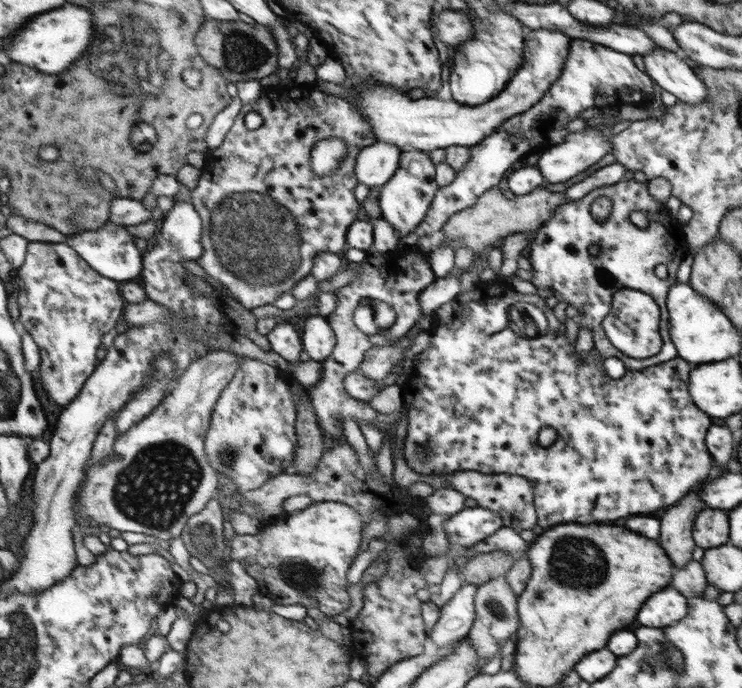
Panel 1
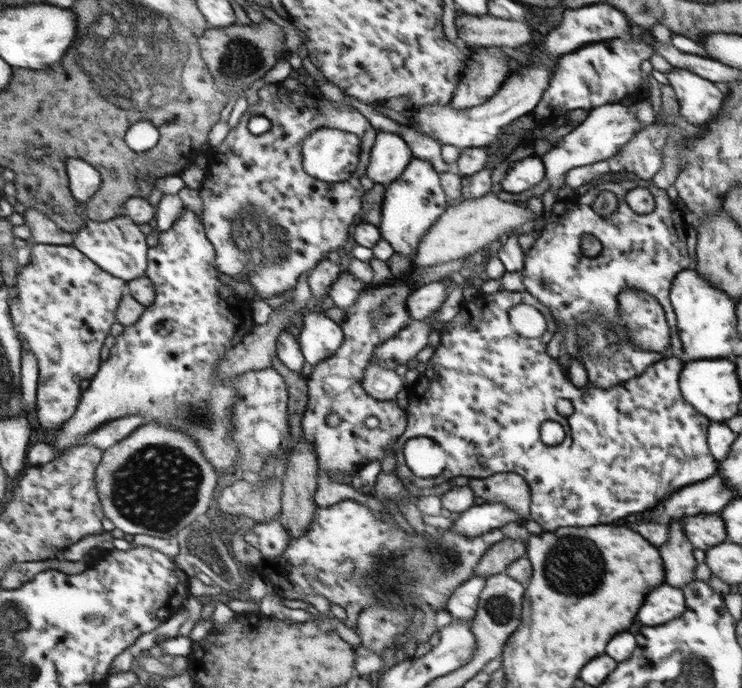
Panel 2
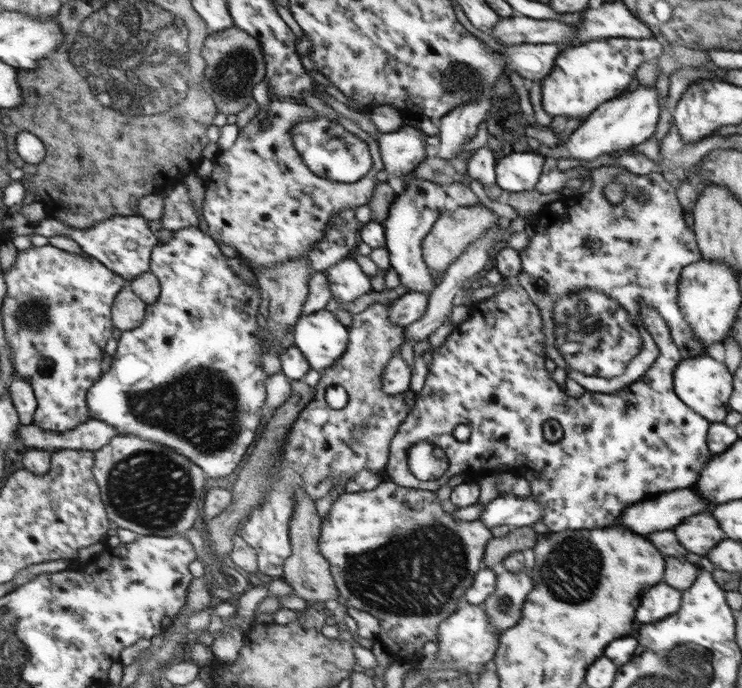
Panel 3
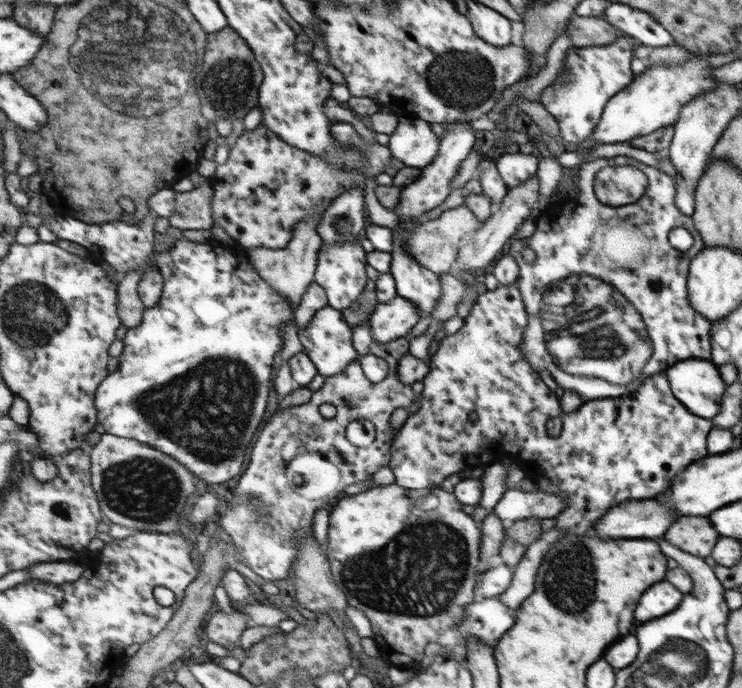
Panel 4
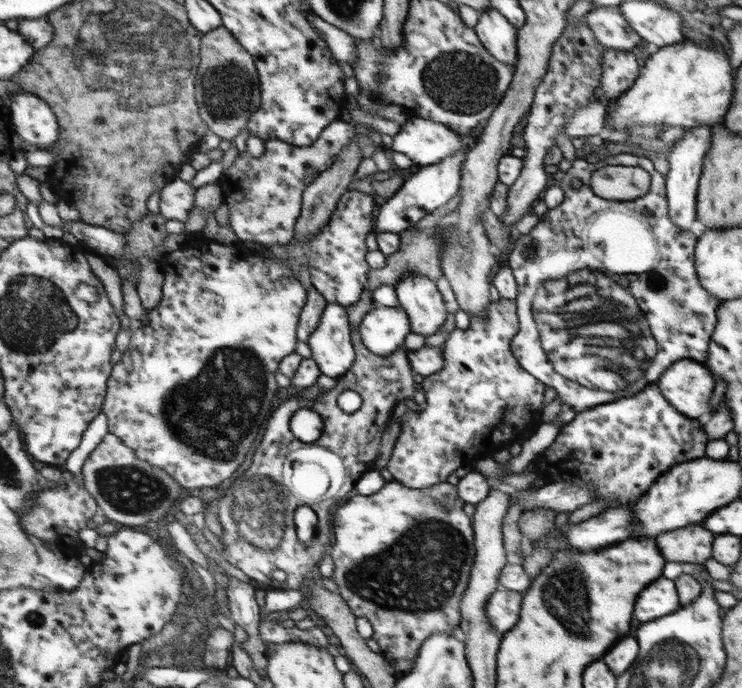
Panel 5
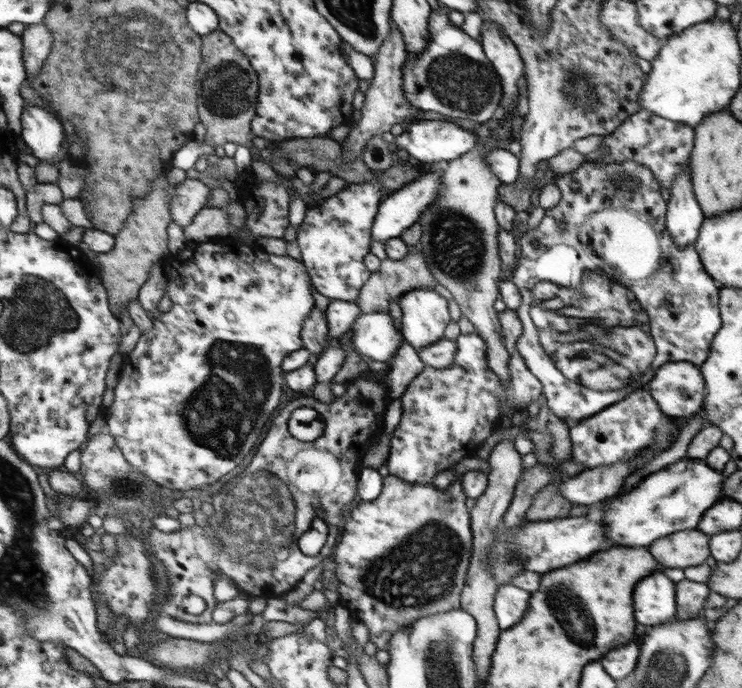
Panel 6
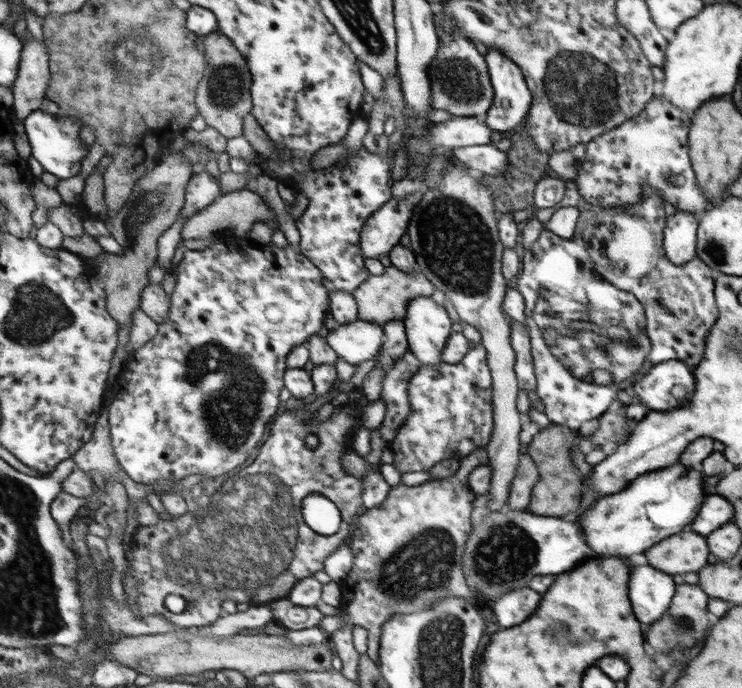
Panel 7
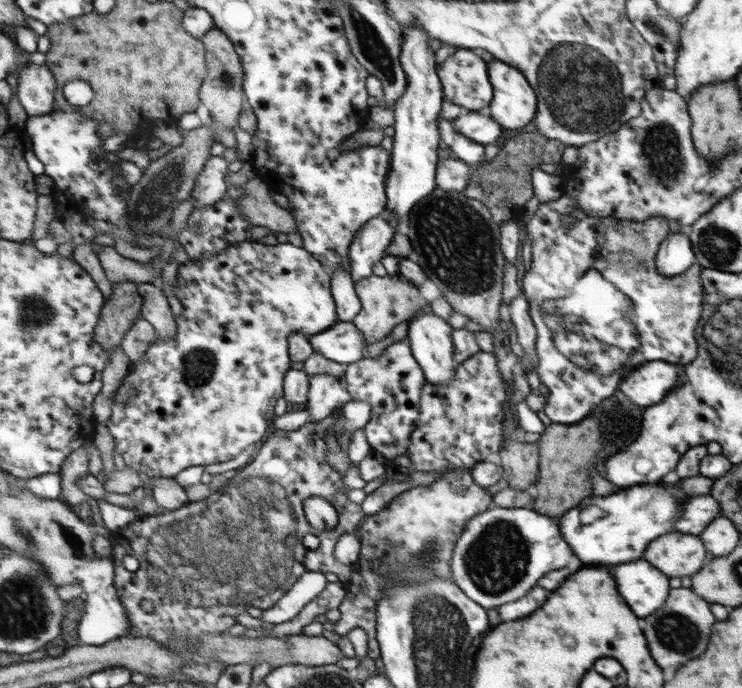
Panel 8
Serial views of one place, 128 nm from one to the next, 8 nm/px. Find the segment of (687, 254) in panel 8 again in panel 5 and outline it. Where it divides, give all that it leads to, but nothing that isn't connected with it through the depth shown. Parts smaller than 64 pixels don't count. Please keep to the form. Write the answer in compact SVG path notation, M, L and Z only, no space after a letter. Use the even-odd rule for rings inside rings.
M698 126L696 128L685 129L685 135L682 136L670 154L667 160L670 162L670 171L666 174L669 192L669 212L670 220L682 228L682 230L692 230L693 223L696 222L697 210L697 188L699 179L702 175L704 155L710 147L712 141L712 126Z

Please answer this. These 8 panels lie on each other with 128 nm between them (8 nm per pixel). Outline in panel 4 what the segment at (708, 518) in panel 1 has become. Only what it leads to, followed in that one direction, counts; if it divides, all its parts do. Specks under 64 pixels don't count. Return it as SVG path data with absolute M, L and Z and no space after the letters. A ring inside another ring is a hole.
M678 518L678 524L670 528L670 536L664 536L676 548L694 552L694 556L710 556L717 545L718 531L708 518Z

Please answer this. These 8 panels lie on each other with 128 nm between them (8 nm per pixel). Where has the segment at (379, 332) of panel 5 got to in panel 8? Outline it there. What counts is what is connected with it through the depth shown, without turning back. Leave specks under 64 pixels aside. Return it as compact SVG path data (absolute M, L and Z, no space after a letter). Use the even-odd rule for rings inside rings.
M338 320L328 330L310 336L310 344L313 352L342 365L367 357L365 334L352 321Z

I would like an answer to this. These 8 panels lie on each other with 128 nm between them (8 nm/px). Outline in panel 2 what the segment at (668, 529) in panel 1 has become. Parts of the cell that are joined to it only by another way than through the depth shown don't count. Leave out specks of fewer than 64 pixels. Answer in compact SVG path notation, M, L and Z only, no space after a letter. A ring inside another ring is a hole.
M674 522L668 526L670 528L670 542L666 546L662 546L662 558L666 560L666 584L674 584L676 588L684 586L684 584L692 584L695 581L695 575L697 572L697 562L694 560L694 554L692 554L692 544L686 540L684 532L682 532L682 526L680 522Z

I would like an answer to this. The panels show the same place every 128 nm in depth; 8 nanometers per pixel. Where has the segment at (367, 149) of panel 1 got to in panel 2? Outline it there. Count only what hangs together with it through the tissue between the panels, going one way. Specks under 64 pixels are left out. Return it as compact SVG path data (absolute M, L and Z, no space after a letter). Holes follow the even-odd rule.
M378 129L366 172L374 183L388 185L400 179L415 156L408 143L397 134Z

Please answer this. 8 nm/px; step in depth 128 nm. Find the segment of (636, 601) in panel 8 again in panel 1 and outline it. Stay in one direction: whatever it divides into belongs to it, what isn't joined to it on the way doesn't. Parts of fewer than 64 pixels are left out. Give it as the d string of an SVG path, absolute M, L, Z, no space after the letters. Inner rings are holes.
M664 588L642 608L642 616L638 616L642 626L650 628L662 628L670 626L672 622L680 622L689 614L688 600L676 590L676 588Z

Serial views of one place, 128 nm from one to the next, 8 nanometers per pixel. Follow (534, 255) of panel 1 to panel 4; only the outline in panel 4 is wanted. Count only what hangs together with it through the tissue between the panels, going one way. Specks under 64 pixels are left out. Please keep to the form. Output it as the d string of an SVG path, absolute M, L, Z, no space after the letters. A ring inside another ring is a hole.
M626 156L585 160L579 168L578 174L572 179L578 194L572 198L568 197L563 203L550 202L534 220L536 226L534 233L527 238L512 240L506 250L518 264L516 284L520 288L528 319L528 325L524 327L522 335L524 343L520 343L522 356L538 372L548 372L552 380L563 390L576 392L583 401L633 394L638 386L644 384L648 376L666 371L681 360L712 360L710 321L690 305L686 287L690 261L706 246L701 233L694 228L693 217L686 216L677 206L678 186L674 186L674 180L668 174L662 174L656 168ZM606 166L632 166L640 170L649 179L646 192L632 204L617 207L602 204L594 194L594 180L596 174ZM674 228L686 228L692 234L694 243L690 249L683 252L670 245L668 234ZM525 248L531 248L536 253L536 259L531 264L523 256ZM577 274L590 274L590 276ZM592 276L614 284L624 296L616 288L613 290L611 285ZM580 288L587 288L584 298L576 292ZM591 330L594 336L585 334ZM590 338L601 339L592 341ZM606 347L608 349L603 349L600 356L600 348Z

